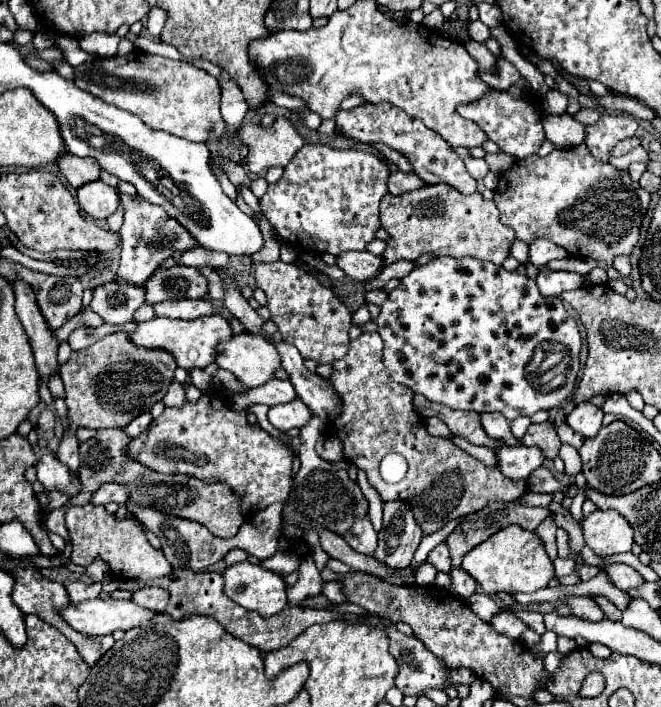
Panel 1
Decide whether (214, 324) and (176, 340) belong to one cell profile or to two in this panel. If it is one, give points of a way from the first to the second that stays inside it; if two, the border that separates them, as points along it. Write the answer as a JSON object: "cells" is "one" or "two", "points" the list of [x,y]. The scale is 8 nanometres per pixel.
{"cells":"one","points":[[195,331]]}

